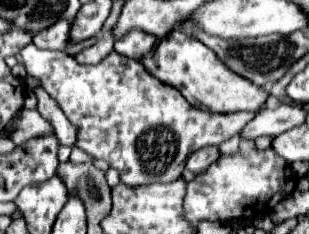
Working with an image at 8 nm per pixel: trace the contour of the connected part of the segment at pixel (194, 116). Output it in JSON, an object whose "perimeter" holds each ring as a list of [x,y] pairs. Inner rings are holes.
{"perimeter":[[[28,44],[20,50],[20,60],[26,66],[26,72],[42,82],[44,90],[58,102],[66,118],[78,128],[76,146],[94,158],[106,160],[120,172],[122,182],[130,188],[146,184],[168,184],[178,180],[184,170],[186,158],[192,152],[204,146],[222,144],[256,116],[256,112],[200,112],[200,108],[186,104],[184,96],[174,86],[158,82],[154,76],[142,70],[142,64],[138,60],[130,60],[128,56],[120,56],[118,52],[110,52],[102,62],[94,66],[82,66],[66,52],[40,50],[34,44]]]}

